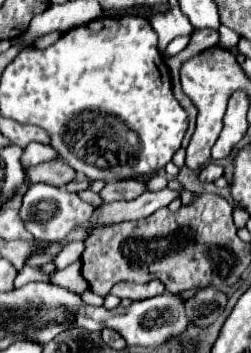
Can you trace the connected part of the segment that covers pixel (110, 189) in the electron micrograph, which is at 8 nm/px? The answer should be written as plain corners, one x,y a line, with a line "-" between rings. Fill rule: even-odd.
109,182
101,190
101,198
103,198
103,202
135,200
145,192
147,192
147,188
143,182

